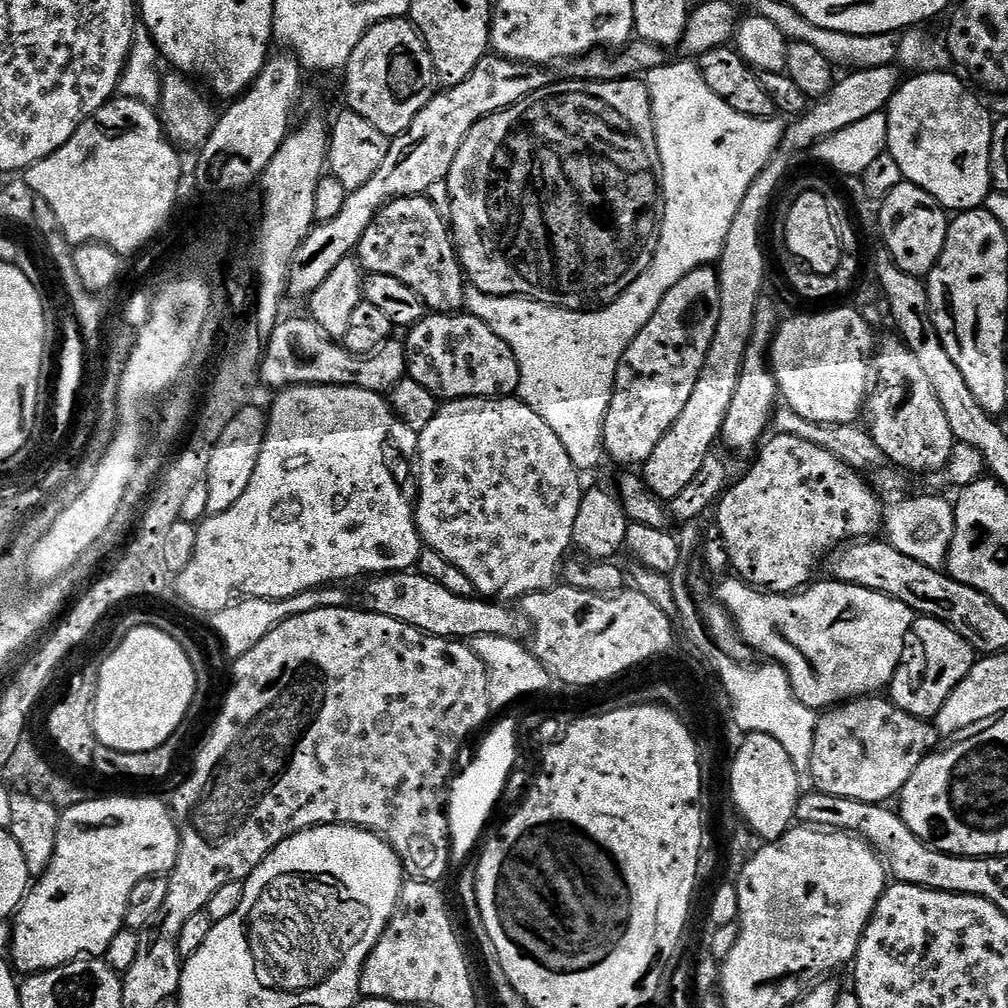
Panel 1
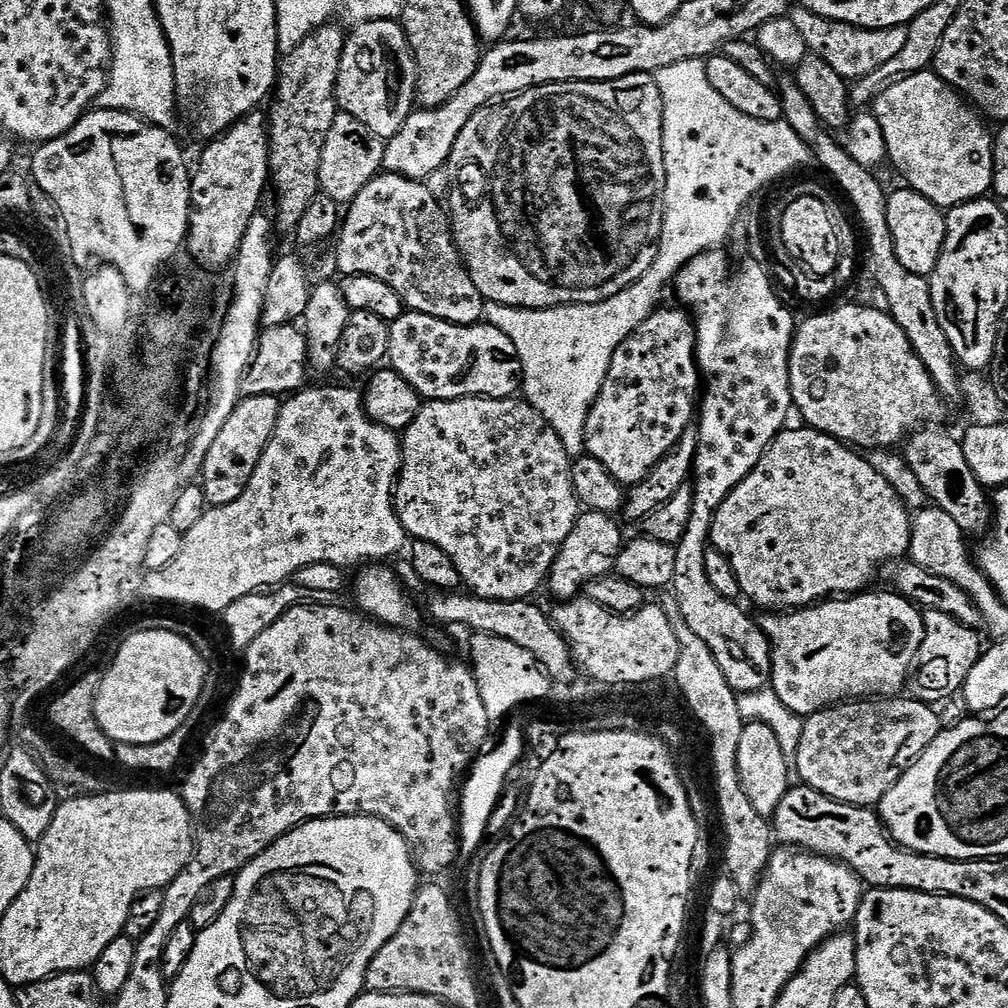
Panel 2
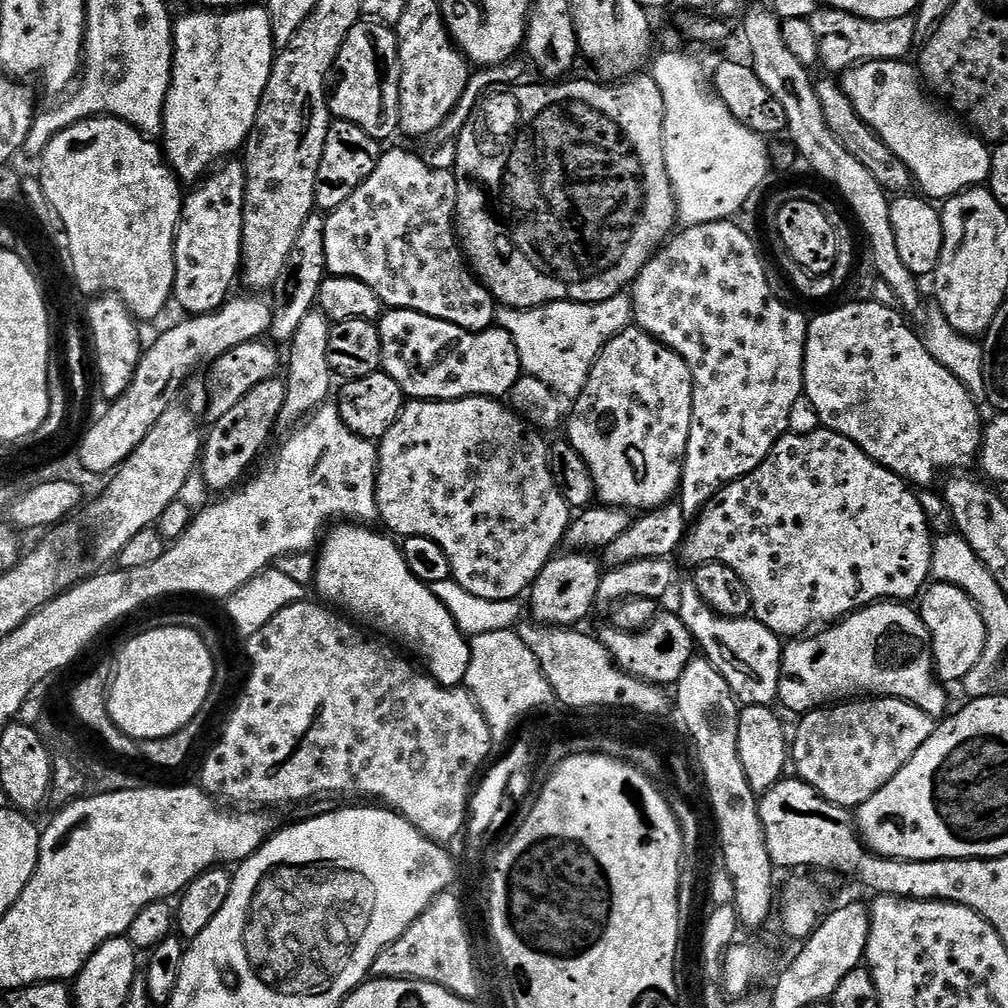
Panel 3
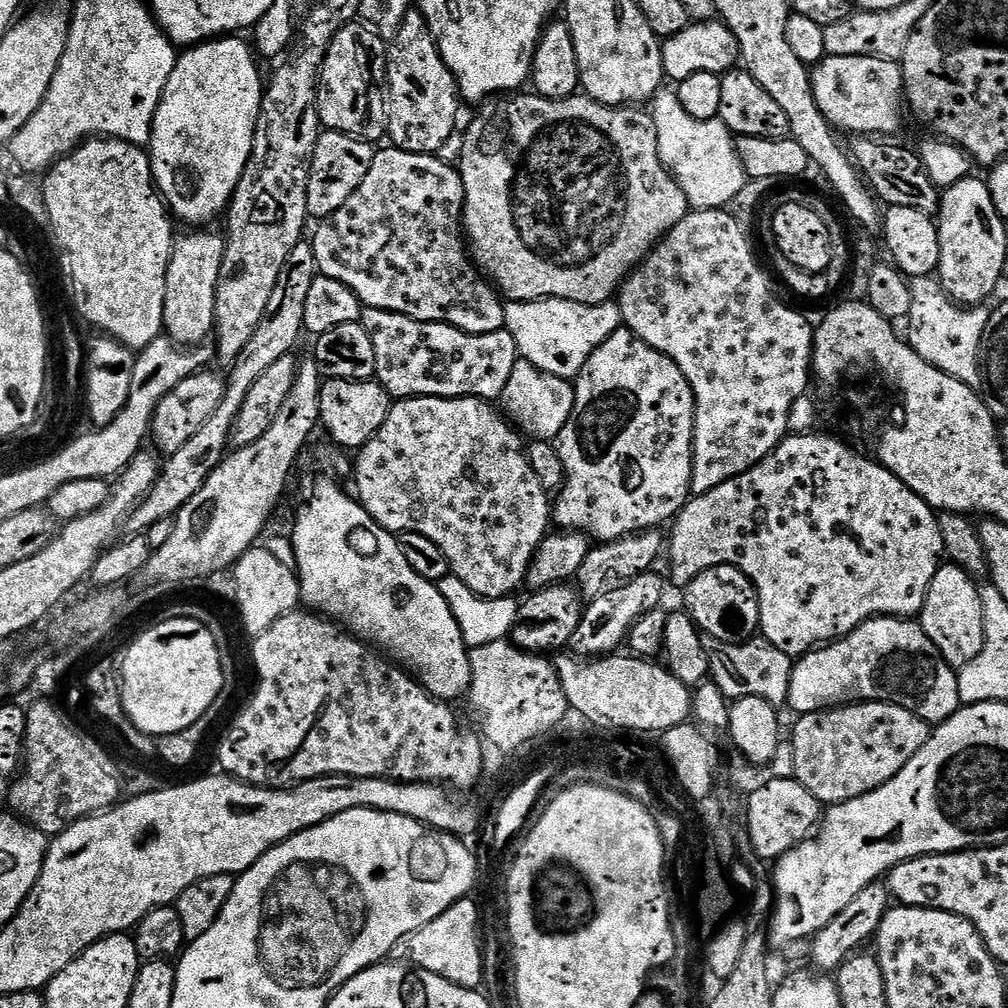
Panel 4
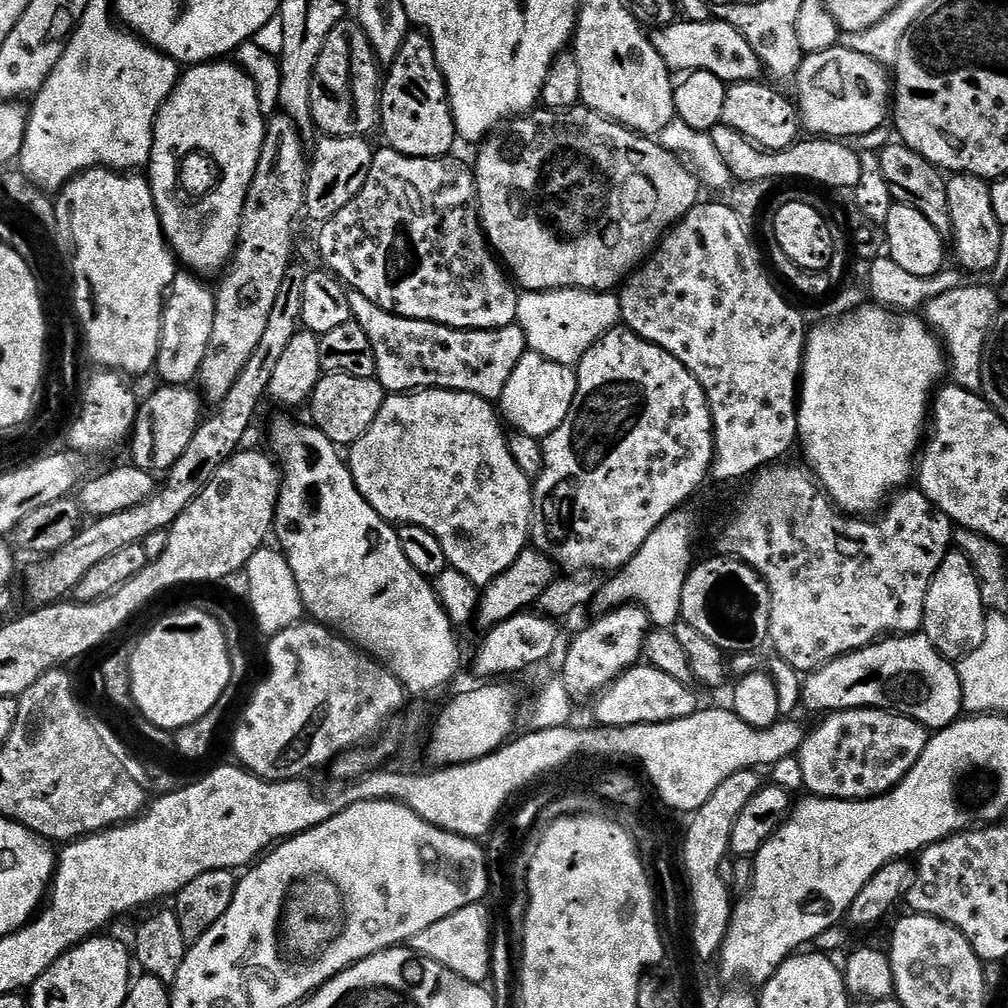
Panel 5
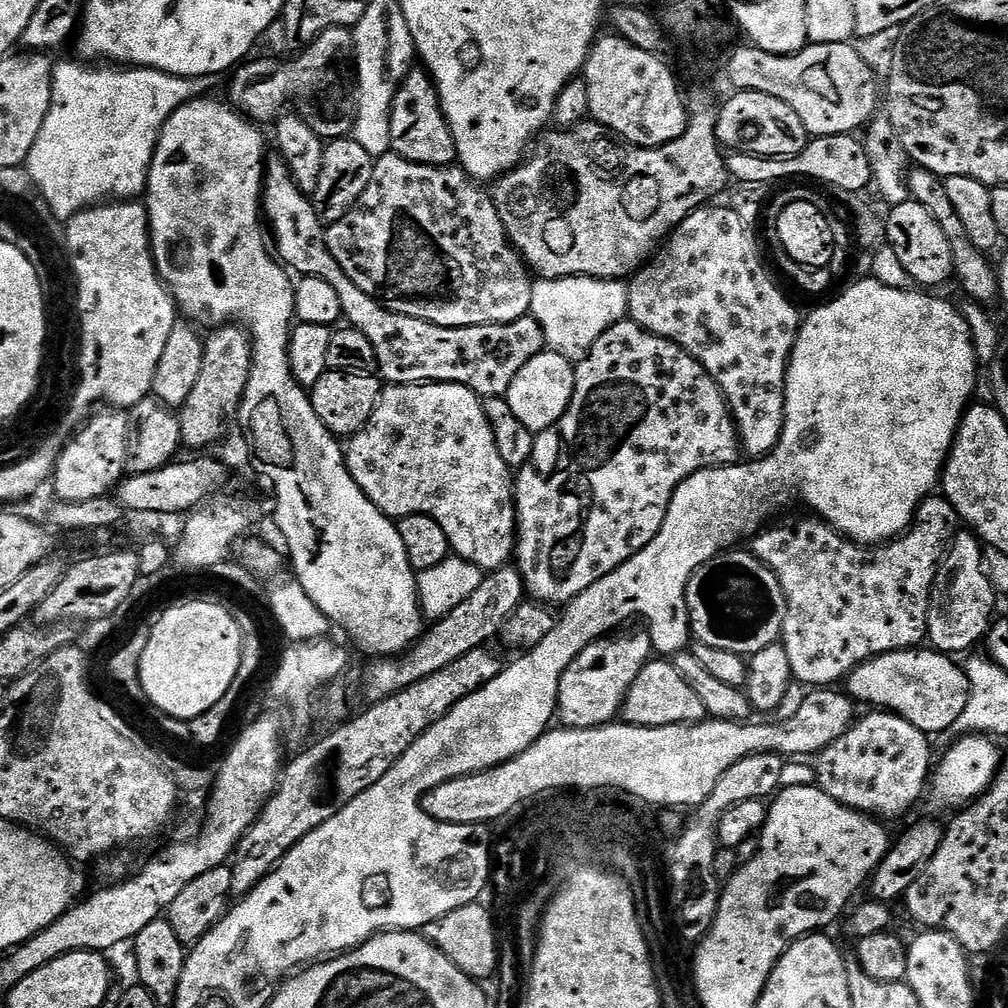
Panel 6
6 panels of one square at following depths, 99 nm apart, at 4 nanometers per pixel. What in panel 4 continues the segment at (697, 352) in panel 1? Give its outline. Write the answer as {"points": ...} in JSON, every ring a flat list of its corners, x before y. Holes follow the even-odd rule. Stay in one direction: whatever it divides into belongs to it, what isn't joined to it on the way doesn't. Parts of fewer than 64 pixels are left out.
{"points":[[622,326,614,334,610,334,610,338,606,338,606,342,602,342,602,346,598,346,598,350,594,350,594,354,590,354,586,366,582,366,580,375,575,377,574,387,576,397,569,420,562,426,561,432,554,439,558,458,562,458,564,467,564,485,555,493,552,504,552,520,555,527,560,530,582,532,596,542,607,542,621,540,624,536,634,536,649,530,656,530,675,520,676,515,688,503,692,492,692,443,696,425,696,399,692,393,690,382,686,382,682,370,678,370,678,366,669,356,654,350,646,341]]}

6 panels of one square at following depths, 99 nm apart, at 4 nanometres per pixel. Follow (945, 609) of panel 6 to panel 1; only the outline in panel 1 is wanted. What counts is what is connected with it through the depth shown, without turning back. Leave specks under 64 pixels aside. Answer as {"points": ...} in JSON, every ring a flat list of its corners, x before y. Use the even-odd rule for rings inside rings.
{"points":[[929,616,919,617,913,623,911,635,914,637,914,644,916,640,924,655,924,664,916,664,911,668,908,662,901,663,890,685,890,699,899,708,906,710,906,714,934,718,942,710,946,698,950,698,954,686,958,686,958,682,966,678,966,674,976,663,978,654,966,642,966,638]]}

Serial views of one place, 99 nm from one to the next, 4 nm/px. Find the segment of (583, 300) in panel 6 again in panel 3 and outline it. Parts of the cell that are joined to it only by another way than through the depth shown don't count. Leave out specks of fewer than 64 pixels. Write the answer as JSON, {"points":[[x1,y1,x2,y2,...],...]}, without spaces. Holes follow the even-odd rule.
{"points":[[621,294,597,304,563,300,557,304,545,304,543,308,501,307,495,323,514,338,521,369,527,375,540,379,561,397,575,398,586,386,586,378,600,351,633,323,632,297]]}

